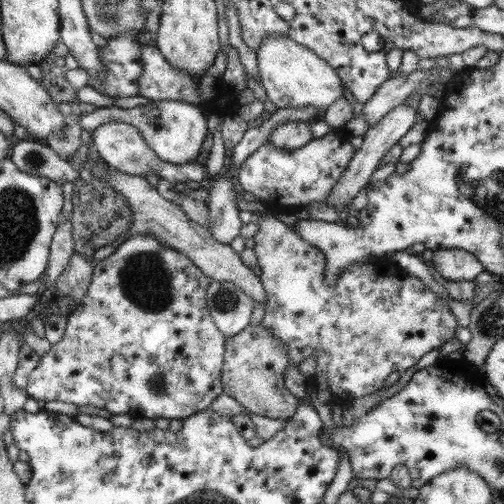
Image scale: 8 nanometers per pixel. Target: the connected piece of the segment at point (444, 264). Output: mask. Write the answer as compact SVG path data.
M459 249L434 250L430 261L446 281L472 281L484 270L473 254Z

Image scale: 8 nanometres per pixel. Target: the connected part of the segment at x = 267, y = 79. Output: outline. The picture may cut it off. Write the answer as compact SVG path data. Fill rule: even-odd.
M267 35L263 39L263 43L257 47L255 51L257 58L257 70L259 76L259 84L265 89L265 96L269 102L277 109L293 108L303 109L303 107L313 107L315 112L325 112L327 107L333 102L339 101L343 97L343 86L337 72L327 65L322 59L311 53L311 50L305 49L303 46L295 45L293 41L287 37L279 37L279 35Z

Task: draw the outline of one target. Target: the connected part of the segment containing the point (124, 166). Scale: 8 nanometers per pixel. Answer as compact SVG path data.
M108 122L98 126L90 134L92 147L97 150L99 159L110 169L124 173L125 175L134 175L145 177L147 173L155 173L157 177L167 180L170 183L181 182L184 185L196 186L203 178L203 168L199 163L189 164L167 164L154 154L147 146L145 140L140 135L140 132L129 124L123 122Z

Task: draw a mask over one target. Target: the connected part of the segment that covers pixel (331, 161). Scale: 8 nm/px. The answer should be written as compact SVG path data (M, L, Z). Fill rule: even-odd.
M345 130L328 132L322 137L312 138L297 152L275 148L270 142L259 146L237 170L237 181L241 188L253 194L261 203L273 200L279 206L299 206L306 208L311 202L326 202L331 189L337 184L343 171L353 158L355 149L351 146L351 136Z

